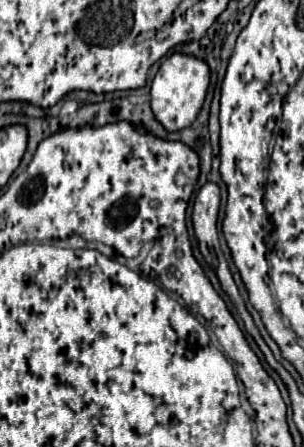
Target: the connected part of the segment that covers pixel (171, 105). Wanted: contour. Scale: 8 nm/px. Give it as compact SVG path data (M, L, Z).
M173 53L171 57L167 57L161 63L161 67L153 79L153 85L151 85L151 111L153 111L155 119L167 131L179 131L179 129L189 127L203 107L207 87L209 87L207 63L197 57L191 57L191 55Z

